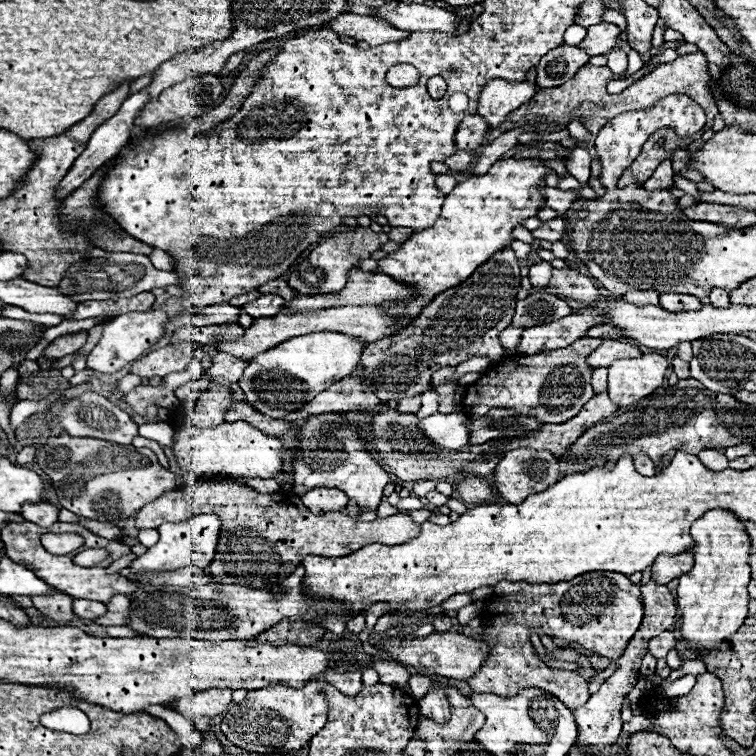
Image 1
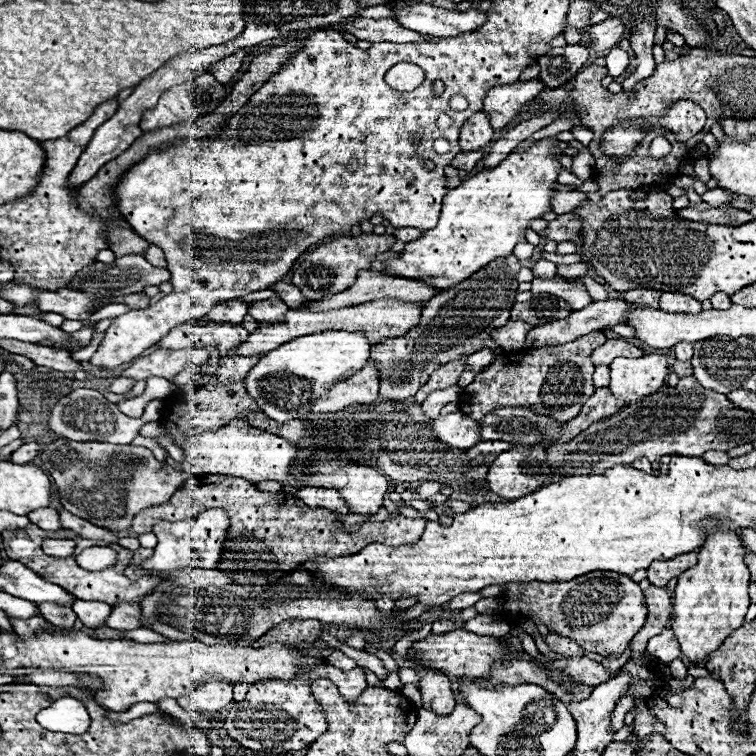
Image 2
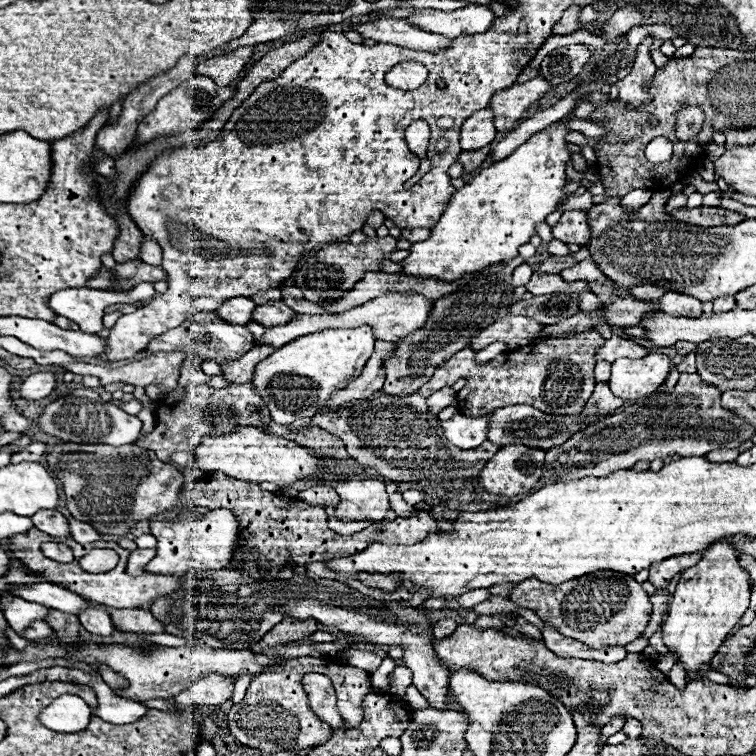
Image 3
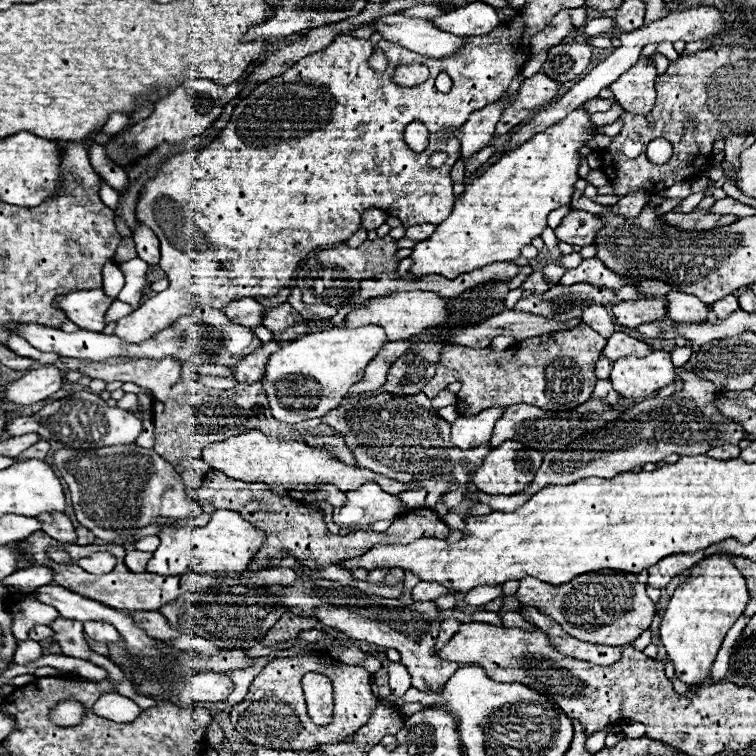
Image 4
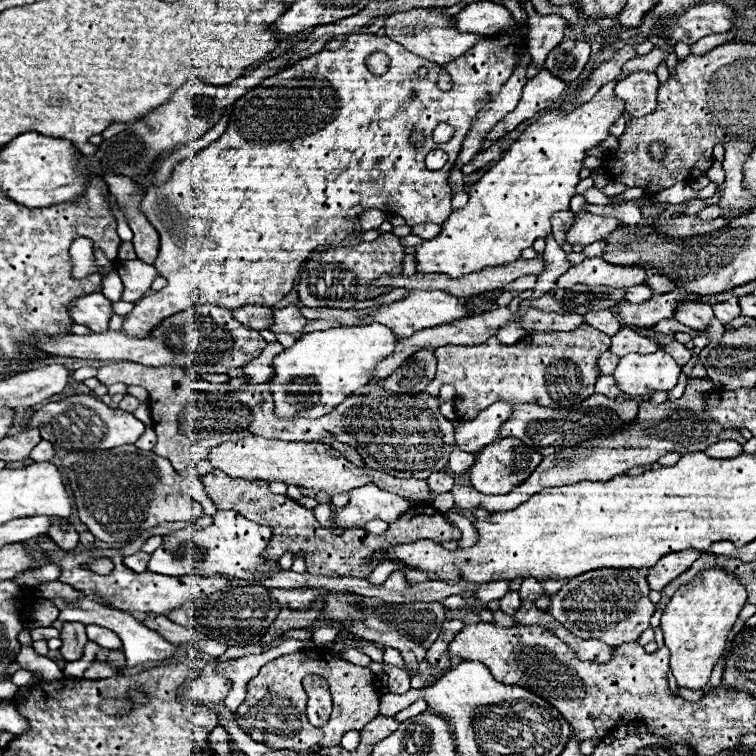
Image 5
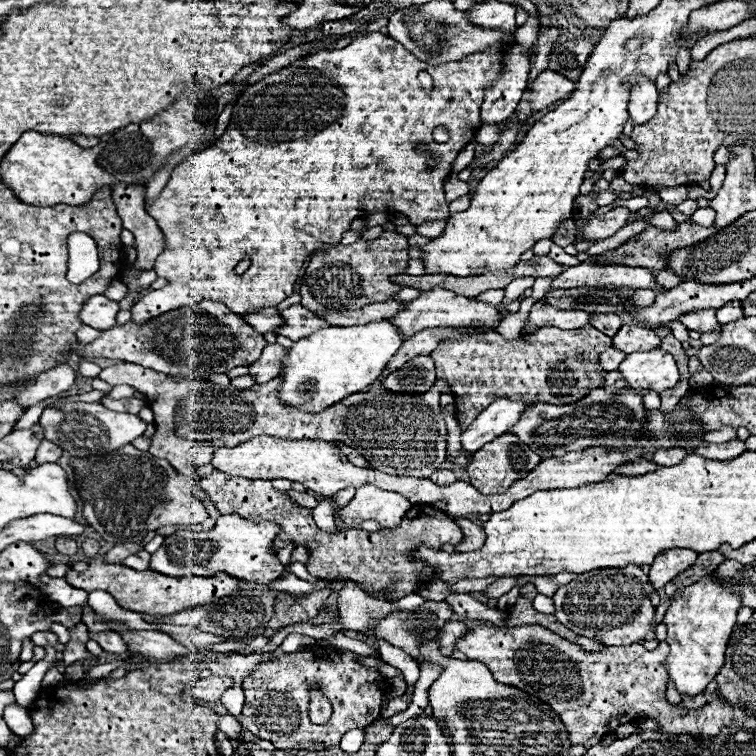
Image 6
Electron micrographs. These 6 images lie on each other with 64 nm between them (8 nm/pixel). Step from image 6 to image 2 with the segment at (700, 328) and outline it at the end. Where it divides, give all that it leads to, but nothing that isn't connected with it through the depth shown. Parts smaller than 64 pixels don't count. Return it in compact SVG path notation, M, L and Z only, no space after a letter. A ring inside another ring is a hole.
M664 292L660 296L660 310L664 312L676 312L676 314L696 314L702 310L702 304L686 294L676 292Z

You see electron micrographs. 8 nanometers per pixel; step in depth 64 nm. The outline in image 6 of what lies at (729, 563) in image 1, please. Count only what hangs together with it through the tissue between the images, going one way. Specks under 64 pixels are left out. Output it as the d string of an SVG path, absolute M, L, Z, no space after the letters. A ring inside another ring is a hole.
M712 574L700 578L696 584L686 586L684 592L670 604L664 622L668 626L670 654L664 662L668 678L682 696L696 696L716 678L724 666L724 652L728 638L736 624L736 612L740 608L740 596L714 582Z

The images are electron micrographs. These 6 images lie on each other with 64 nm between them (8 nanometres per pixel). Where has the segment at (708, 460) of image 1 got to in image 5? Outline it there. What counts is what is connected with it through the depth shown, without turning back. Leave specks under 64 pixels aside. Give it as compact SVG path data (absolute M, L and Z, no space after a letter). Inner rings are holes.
M726 440L726 442L718 442L718 444L710 444L706 450L706 456L712 458L728 458L728 456L740 456L742 454L742 444L734 442L734 440Z

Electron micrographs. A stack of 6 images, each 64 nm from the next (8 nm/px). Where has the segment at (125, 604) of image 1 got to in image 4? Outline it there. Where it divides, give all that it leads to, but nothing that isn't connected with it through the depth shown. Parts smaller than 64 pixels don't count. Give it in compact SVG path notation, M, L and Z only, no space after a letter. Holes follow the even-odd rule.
M134 612L130 616L136 620L136 624L140 628L146 628L146 632L150 632L150 636L154 636L158 640L176 640L184 634L184 632L172 628L160 612Z

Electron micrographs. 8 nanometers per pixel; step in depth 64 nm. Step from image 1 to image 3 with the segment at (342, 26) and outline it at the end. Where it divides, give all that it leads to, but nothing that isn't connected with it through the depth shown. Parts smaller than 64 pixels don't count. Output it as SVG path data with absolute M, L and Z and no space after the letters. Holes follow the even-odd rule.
M382 16L378 20L358 24L356 30L362 32L364 38L374 38L376 42L388 42L402 48L432 52L432 54L442 52L452 44L452 38L446 38L434 32L424 32L422 28L416 28L414 24L410 24L406 18Z

